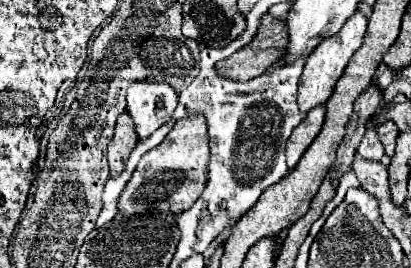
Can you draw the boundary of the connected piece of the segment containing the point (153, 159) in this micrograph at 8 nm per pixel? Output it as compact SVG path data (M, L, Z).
M193 116L193 118L185 118L175 122L175 126L171 128L171 132L165 136L165 140L155 146L153 150L147 152L145 158L139 160L131 180L127 182L125 190L121 192L119 200L117 200L117 210L123 216L135 216L135 214L145 214L145 212L173 212L179 214L187 208L191 208L191 204L201 196L203 188L205 188L205 180L207 180L207 160L209 160L209 138L207 138L207 126L205 126L205 118L203 116Z

